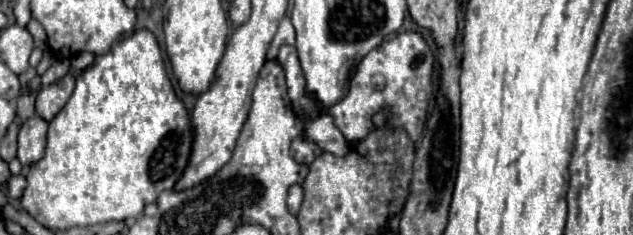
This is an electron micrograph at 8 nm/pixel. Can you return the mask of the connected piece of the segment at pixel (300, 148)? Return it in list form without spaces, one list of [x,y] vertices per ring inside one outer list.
[[[298,136],[294,142],[292,142],[292,156],[296,162],[302,162],[302,164],[310,164],[322,150],[318,150],[318,146],[314,146],[312,142],[306,142],[304,136]]]

